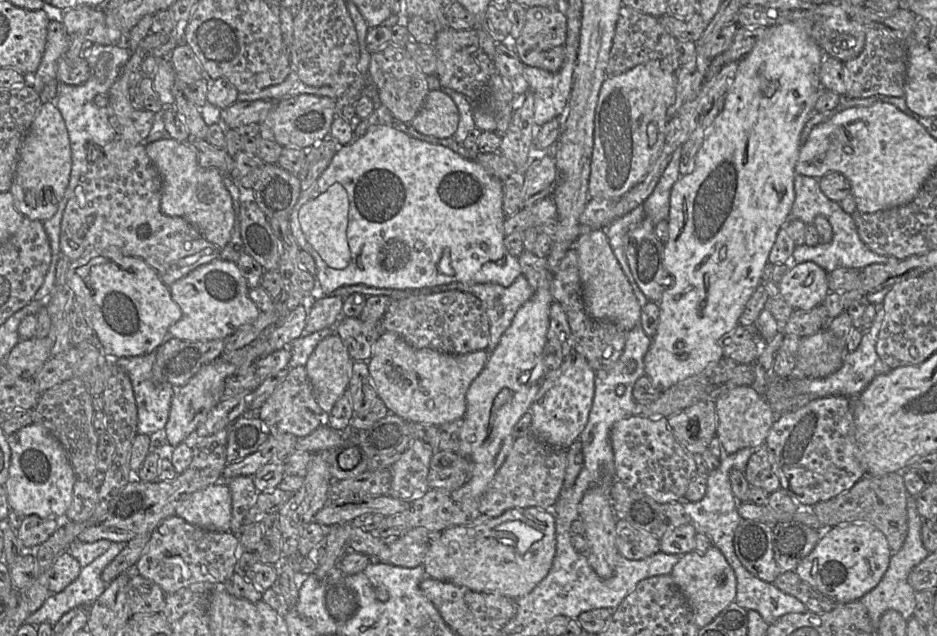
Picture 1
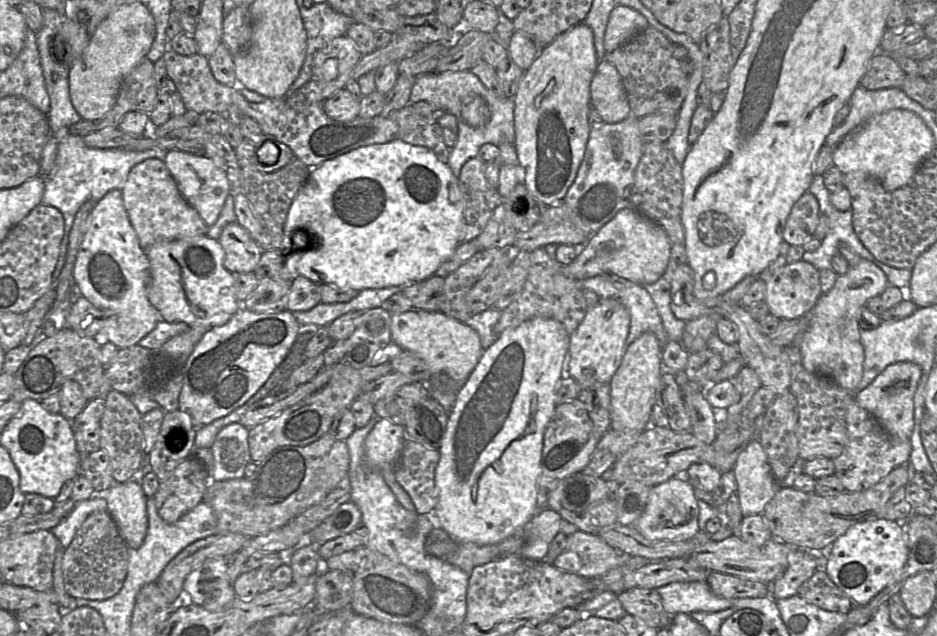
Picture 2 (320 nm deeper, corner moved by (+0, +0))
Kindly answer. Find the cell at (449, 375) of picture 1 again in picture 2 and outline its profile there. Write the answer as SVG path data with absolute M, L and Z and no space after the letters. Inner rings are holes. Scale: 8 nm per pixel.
M411 309L391 315L391 340L410 351L427 365L431 377L445 375L457 386L464 385L479 361L483 348L478 333L468 325L441 312Z

